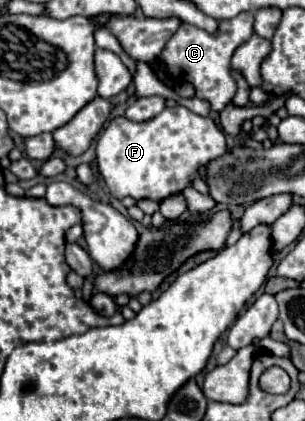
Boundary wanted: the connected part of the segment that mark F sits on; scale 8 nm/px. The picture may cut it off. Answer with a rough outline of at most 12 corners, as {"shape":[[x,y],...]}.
{"shape":[[182,105],[116,117],[96,145],[110,195],[162,201],[226,153]]}

